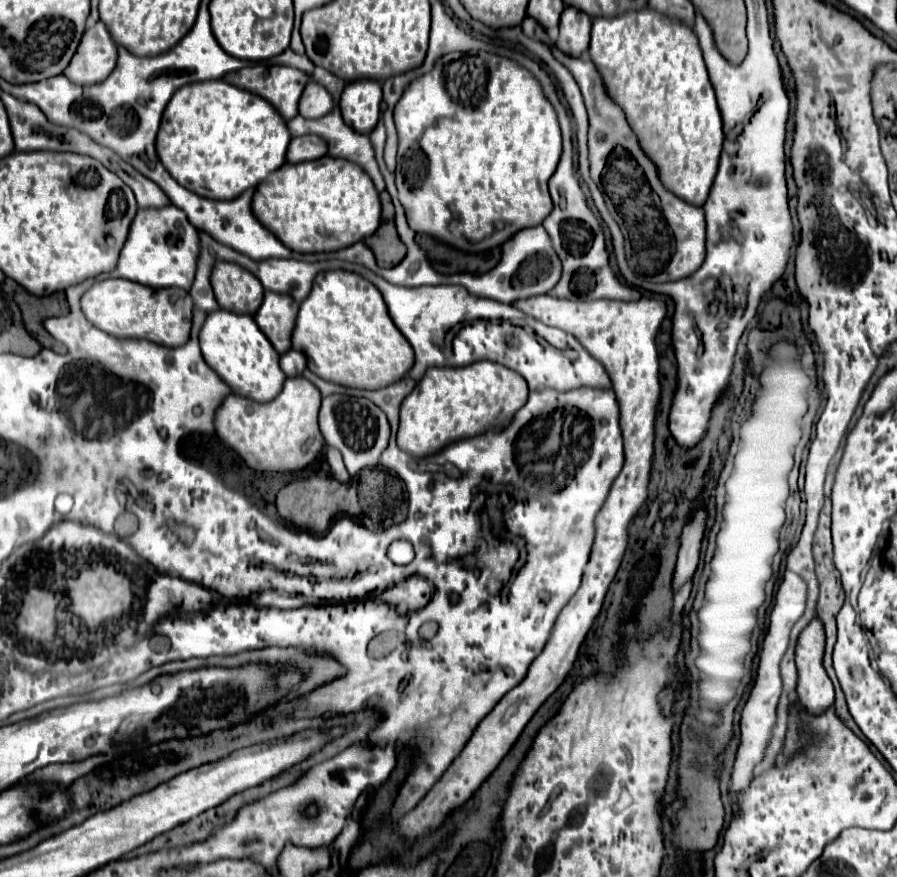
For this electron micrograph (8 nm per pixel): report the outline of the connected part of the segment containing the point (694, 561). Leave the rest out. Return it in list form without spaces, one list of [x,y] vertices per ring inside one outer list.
[[[698,508],[692,516],[692,522],[684,526],[682,532],[682,544],[678,552],[678,562],[674,568],[672,576],[672,590],[676,592],[680,586],[684,586],[696,572],[698,566],[698,556],[700,556],[700,542],[704,534],[704,524],[706,524],[706,512]]]

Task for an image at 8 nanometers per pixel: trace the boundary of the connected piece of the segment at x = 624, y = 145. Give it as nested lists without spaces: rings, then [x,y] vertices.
[[[548,42],[548,44],[552,48],[552,54],[560,62],[564,62],[564,66],[568,66],[568,70],[572,70],[572,76],[576,78],[576,82],[584,94],[584,102],[586,102],[586,110],[588,110],[588,118],[590,118],[590,132],[588,132],[590,176],[604,190],[604,194],[608,194],[612,198],[616,210],[624,218],[626,258],[628,258],[630,266],[634,268],[634,272],[638,276],[652,280],[652,282],[670,282],[670,280],[680,280],[680,278],[692,276],[706,258],[706,216],[704,216],[702,206],[694,206],[694,204],[678,198],[662,184],[658,166],[642,150],[640,140],[634,134],[634,130],[630,128],[624,110],[608,94],[606,84],[596,68],[596,64],[588,56],[574,58],[570,54],[564,54],[560,48],[556,48],[554,42]]]

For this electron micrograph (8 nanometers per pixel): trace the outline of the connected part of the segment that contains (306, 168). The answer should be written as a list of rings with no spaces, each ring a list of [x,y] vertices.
[[[332,156],[282,166],[260,182],[252,202],[254,216],[296,252],[332,252],[364,240],[378,228],[382,212],[372,178],[358,164]]]

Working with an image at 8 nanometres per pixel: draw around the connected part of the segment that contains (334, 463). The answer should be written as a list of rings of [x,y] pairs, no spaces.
[[[326,446],[326,452],[324,454],[326,461],[329,463],[331,475],[334,476],[338,482],[346,482],[350,476],[348,476],[348,472],[346,472],[346,468],[344,468],[344,462],[342,462],[340,452]]]

